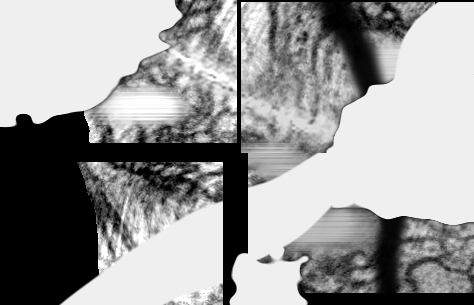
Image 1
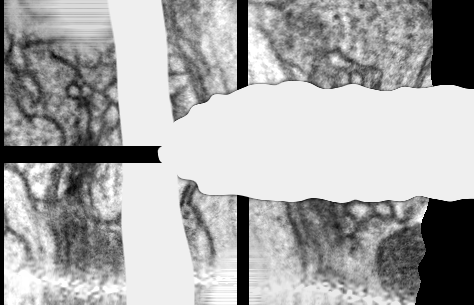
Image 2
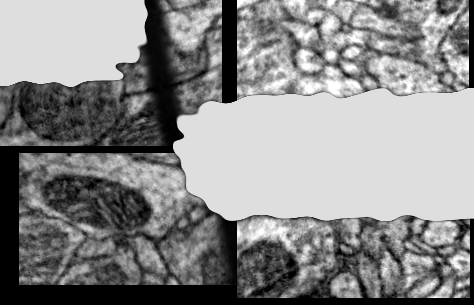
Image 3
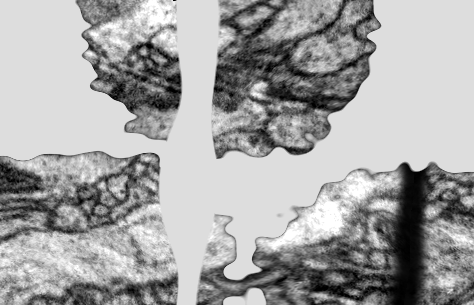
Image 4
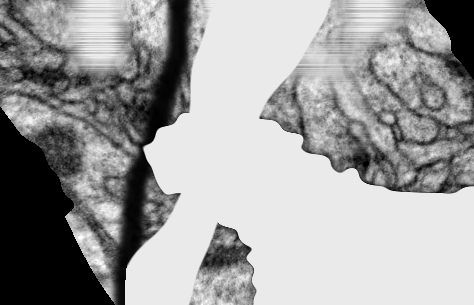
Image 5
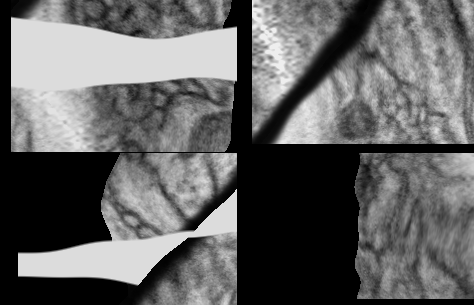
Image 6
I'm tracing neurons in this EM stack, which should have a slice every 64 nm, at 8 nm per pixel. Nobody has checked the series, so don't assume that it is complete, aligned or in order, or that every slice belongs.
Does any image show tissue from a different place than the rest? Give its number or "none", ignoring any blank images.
3

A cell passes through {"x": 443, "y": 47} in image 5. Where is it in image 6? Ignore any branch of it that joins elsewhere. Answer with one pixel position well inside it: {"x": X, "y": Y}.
{"x": 135, "y": 191}

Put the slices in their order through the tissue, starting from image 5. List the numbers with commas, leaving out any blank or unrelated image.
5, 1, 4, 6, 2

